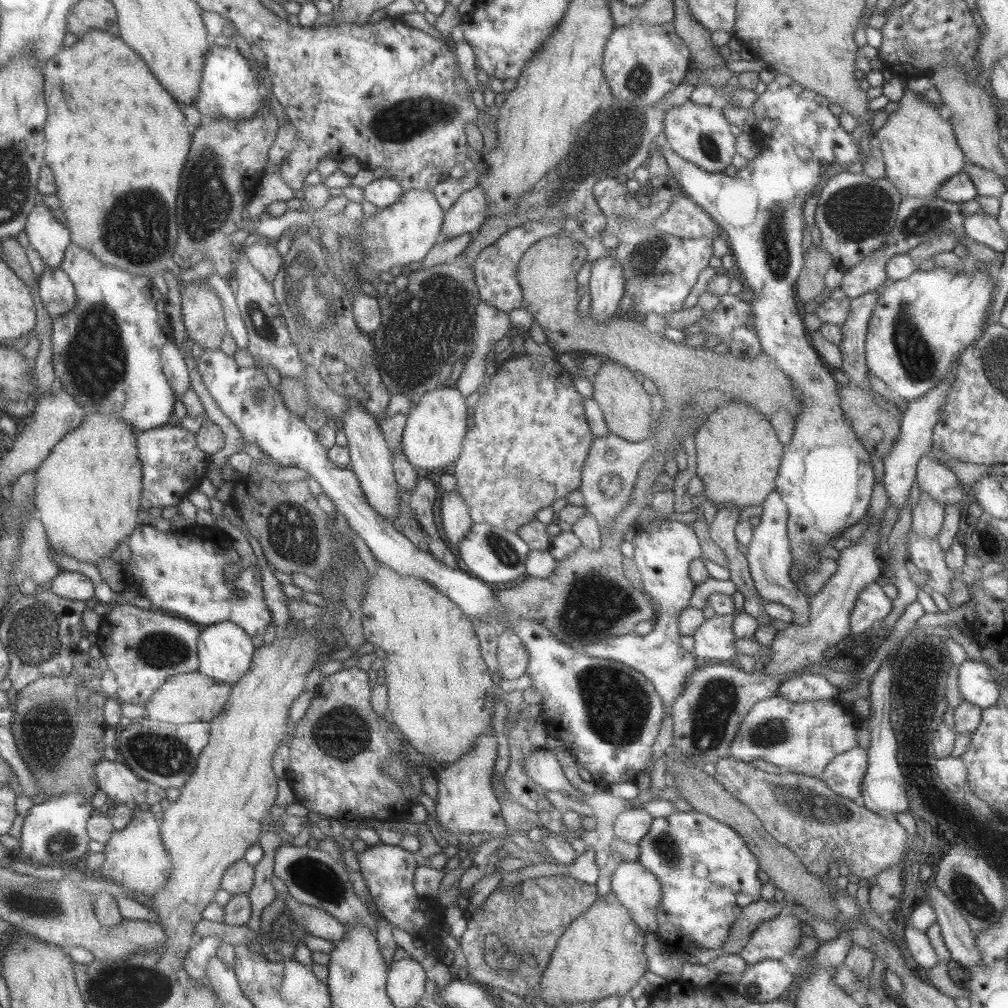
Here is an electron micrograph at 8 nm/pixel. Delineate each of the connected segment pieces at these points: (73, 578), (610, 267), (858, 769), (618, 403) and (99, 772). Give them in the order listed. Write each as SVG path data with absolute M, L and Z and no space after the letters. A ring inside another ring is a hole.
M63 570L46 585L59 598L86 601L93 598L93 584L87 577L76 571Z
M611 257L597 259L590 269L589 315L595 323L607 323L619 313L619 300L625 292L621 265Z
M857 746L833 757L819 777L829 790L862 806L860 785L866 770L867 752Z
M607 359L601 363L590 383L593 385L592 399L601 409L609 433L629 442L639 442L651 436L649 432L649 424L652 421L651 399L649 394L645 393L642 382L634 378L631 370Z
M120 759L113 762L99 760L93 772L97 787L105 793L108 801L116 804L155 805L166 799L165 789L139 778Z

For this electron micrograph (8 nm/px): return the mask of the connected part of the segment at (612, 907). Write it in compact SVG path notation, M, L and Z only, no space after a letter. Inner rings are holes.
M613 891L595 902L563 931L552 950L547 968L534 988L545 1005L574 1005L599 1001L608 996L623 997L646 971L641 930L617 900Z

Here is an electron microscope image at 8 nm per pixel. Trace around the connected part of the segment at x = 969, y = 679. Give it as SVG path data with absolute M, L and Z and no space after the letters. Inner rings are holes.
M966 658L958 665L958 687L960 697L980 709L989 708L999 702L998 677L995 679L989 667L982 662Z

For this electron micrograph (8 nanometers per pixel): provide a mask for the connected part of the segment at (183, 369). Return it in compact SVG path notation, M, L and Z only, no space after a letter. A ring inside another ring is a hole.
M172 340L163 344L160 350L160 361L161 372L167 380L167 385L171 387L175 398L180 400L182 393L190 389L191 380L189 380L188 368L179 352L179 347Z

